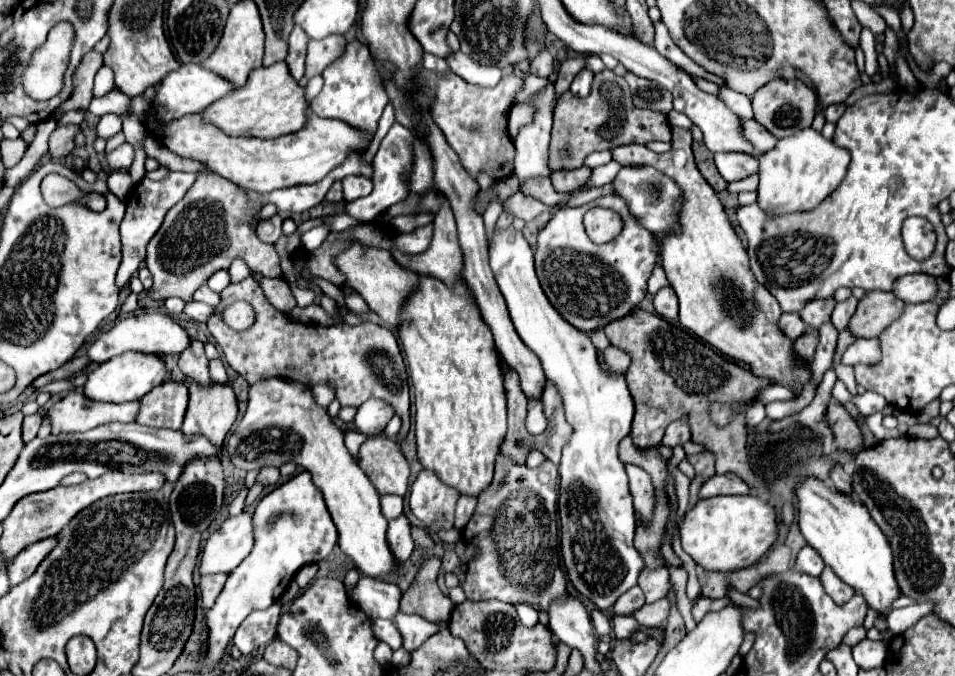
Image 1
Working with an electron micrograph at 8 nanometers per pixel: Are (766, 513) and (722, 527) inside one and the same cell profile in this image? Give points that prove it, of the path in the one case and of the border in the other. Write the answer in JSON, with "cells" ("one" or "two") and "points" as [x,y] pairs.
{"cells":"one","points":[[746,522]]}

